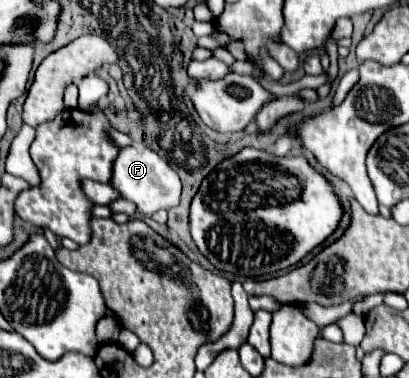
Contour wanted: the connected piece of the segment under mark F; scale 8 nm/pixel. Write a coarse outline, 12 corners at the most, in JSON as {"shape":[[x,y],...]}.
{"shape":[[148,146],[118,150],[110,186],[136,212],[178,206],[182,184]]}

